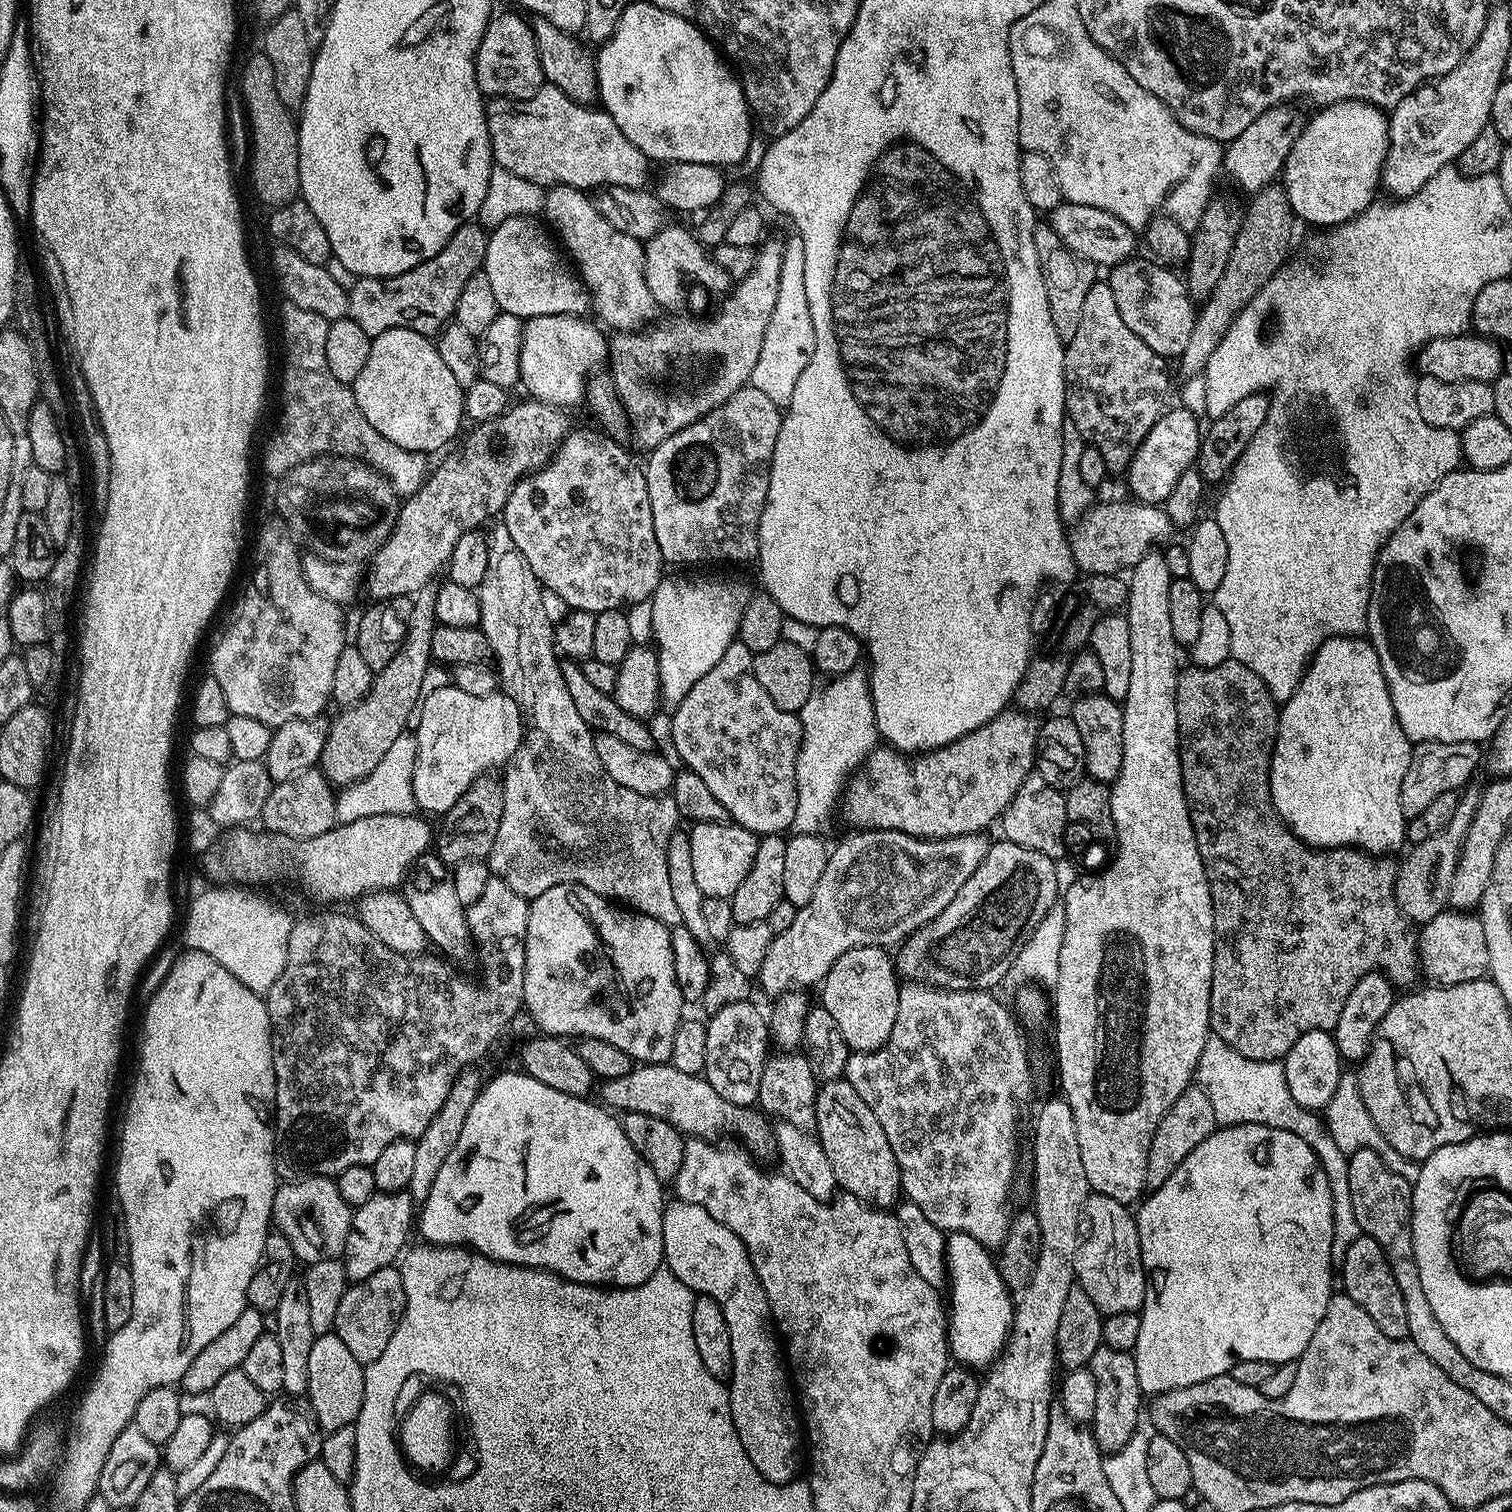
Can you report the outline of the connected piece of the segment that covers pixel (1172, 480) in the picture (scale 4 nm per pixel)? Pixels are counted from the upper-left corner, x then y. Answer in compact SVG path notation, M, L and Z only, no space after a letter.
M1171 408L1161 415L1148 437L1140 443L1140 449L1126 473L1129 486L1136 491L1135 497L1148 505L1156 506L1168 499L1170 490L1178 486L1182 474L1195 465L1200 449L1202 424L1200 428L1195 414L1188 408Z

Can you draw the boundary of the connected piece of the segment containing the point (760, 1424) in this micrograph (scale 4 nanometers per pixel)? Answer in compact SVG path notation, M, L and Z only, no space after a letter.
M676 1198L673 1199L673 1201L673 1204L671 1201L664 1205L664 1217L662 1218L662 1242L664 1243L663 1263L673 1274L675 1274L675 1276L678 1277L678 1279L682 1282L686 1282L686 1286L691 1288L693 1292L701 1296L714 1298L714 1302L718 1302L718 1306L722 1306L722 1318L726 1318L726 1330L730 1330L732 1374L730 1377L730 1387L728 1388L728 1401L730 1402L730 1410L732 1411L734 1430L738 1434L738 1438L742 1442L742 1446L750 1458L750 1462L754 1462L758 1474L764 1480L767 1480L769 1484L791 1484L793 1480L797 1479L798 1472L796 1472L796 1467L799 1466L800 1460L802 1464L802 1424L796 1413L798 1404L794 1399L794 1388L790 1383L790 1372L786 1367L785 1357L782 1355L782 1344L778 1339L777 1325L772 1319L772 1311L768 1305L766 1290L762 1288L762 1282L752 1265L752 1259L748 1253L748 1247L738 1238L738 1234L734 1234L734 1230L722 1226L722 1222L718 1222L718 1218L710 1218L710 1214L706 1214L706 1210L702 1210L702 1206L698 1206L694 1202L690 1202L683 1198Z

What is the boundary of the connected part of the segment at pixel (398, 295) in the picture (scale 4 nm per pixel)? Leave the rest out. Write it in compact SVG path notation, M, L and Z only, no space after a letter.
M469 222L459 228L426 262L414 266L397 276L365 276L347 289L347 319L358 322L370 337L386 334L386 330L412 328L429 338L443 333L446 325L455 317L458 298L472 276L483 269L489 233L479 223Z

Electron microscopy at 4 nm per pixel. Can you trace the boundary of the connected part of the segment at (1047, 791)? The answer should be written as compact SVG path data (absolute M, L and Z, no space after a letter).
M1030 774L1018 786L1018 792L1014 794L1008 809L1003 814L1002 836L1003 839L1014 842L1018 846L1038 850L1038 854L1060 858L1066 852L1068 819L1065 793L1061 789L1050 786L1050 782L1046 782L1046 778L1042 778L1039 774Z

